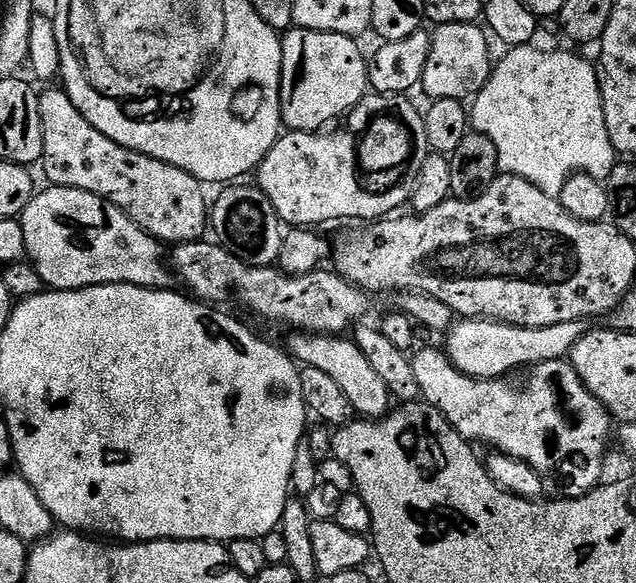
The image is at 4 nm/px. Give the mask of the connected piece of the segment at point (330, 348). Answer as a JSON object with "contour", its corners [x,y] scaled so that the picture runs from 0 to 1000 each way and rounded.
{"contour":[[[462,569],[454,575],[454,605],[464,623],[475,628],[489,628],[514,645],[522,645],[522,654],[530,659],[553,686],[558,712],[575,720],[604,717],[616,702],[616,681],[610,659],[593,642],[591,631],[579,624],[579,611],[563,595],[555,583],[544,576],[520,576],[517,573],[478,573]]]}

